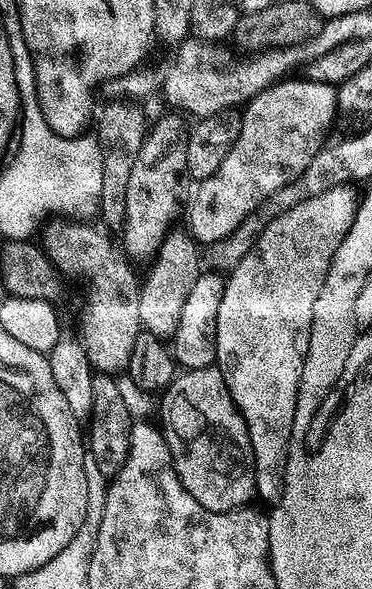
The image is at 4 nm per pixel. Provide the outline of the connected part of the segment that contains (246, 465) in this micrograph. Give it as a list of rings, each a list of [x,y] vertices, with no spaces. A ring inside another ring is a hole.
[[[207,365],[201,369],[185,369],[177,372],[163,390],[164,398],[158,401],[159,428],[172,456],[182,487],[202,507],[215,513],[228,513],[249,504],[256,497],[256,467],[252,459],[252,444],[240,408],[228,390],[223,368]]]

